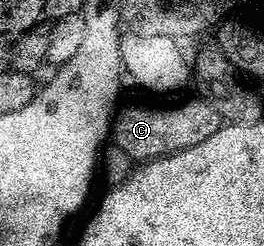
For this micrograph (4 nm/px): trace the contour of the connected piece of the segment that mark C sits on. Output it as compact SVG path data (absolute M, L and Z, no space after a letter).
M199 98L191 99L185 104L172 104L169 108L159 108L156 104L128 104L125 108L123 105L115 113L110 129L115 147L126 150L132 161L143 162L178 154L178 150L206 142L210 134L218 134L222 126L220 115L214 106L210 106L210 102Z

